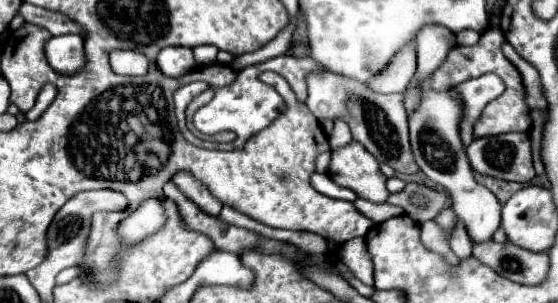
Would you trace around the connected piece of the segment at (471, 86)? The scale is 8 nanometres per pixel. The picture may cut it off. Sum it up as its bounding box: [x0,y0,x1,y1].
[455,73,503,147]

